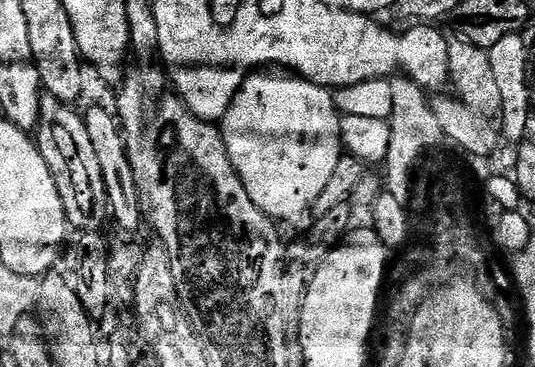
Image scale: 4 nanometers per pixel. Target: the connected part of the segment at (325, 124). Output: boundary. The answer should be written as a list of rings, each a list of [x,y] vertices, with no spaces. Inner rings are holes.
[[[253,73],[244,80],[230,109],[226,109],[222,130],[228,156],[246,193],[250,193],[250,201],[254,201],[254,205],[258,205],[258,209],[274,221],[281,221],[307,212],[318,193],[326,189],[334,169],[338,169],[338,161],[342,157],[341,114],[336,109],[336,100],[329,88],[319,87],[317,83],[292,73],[264,74],[268,73]]]

